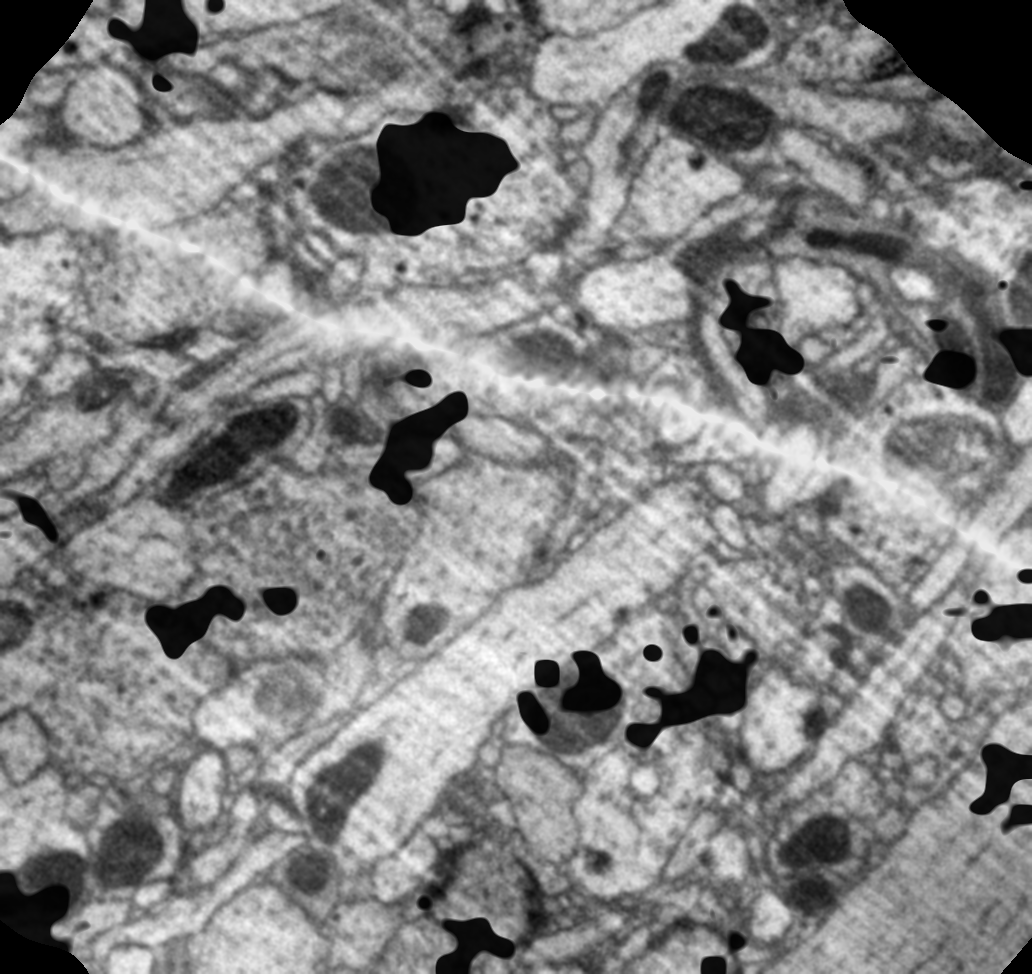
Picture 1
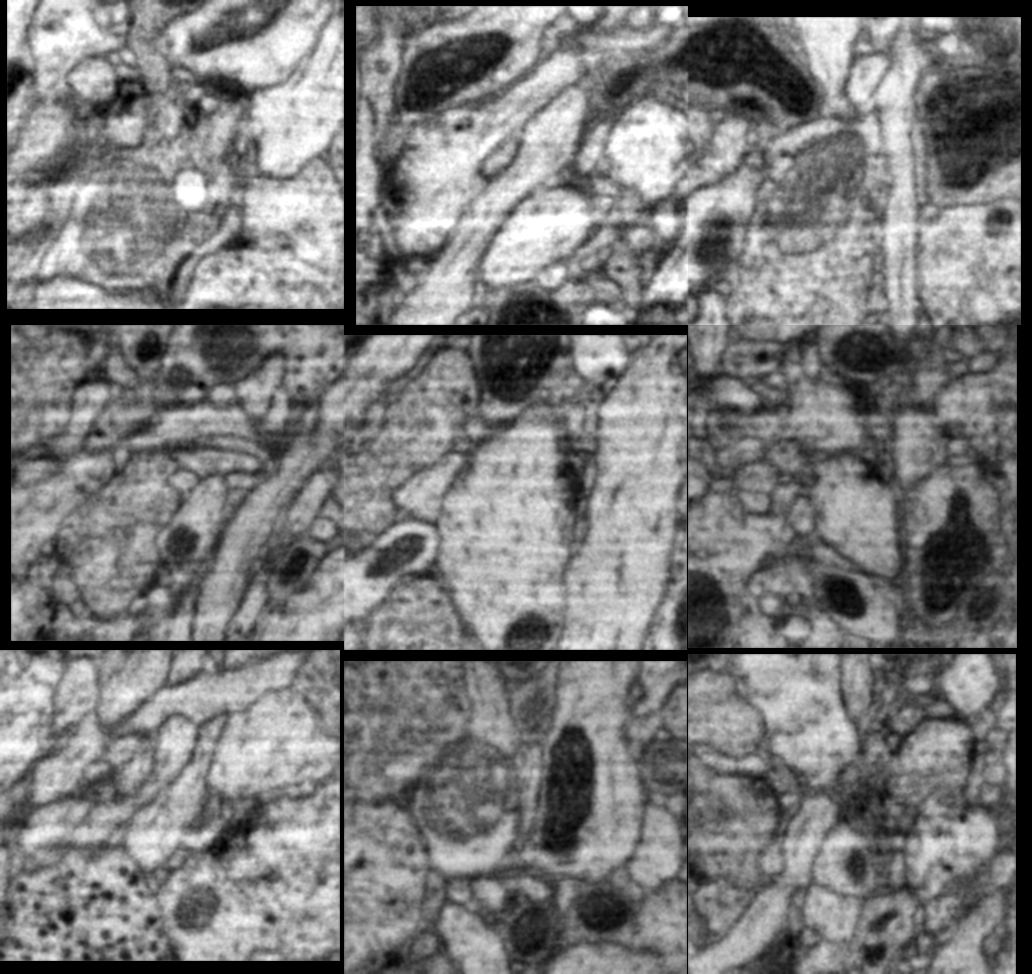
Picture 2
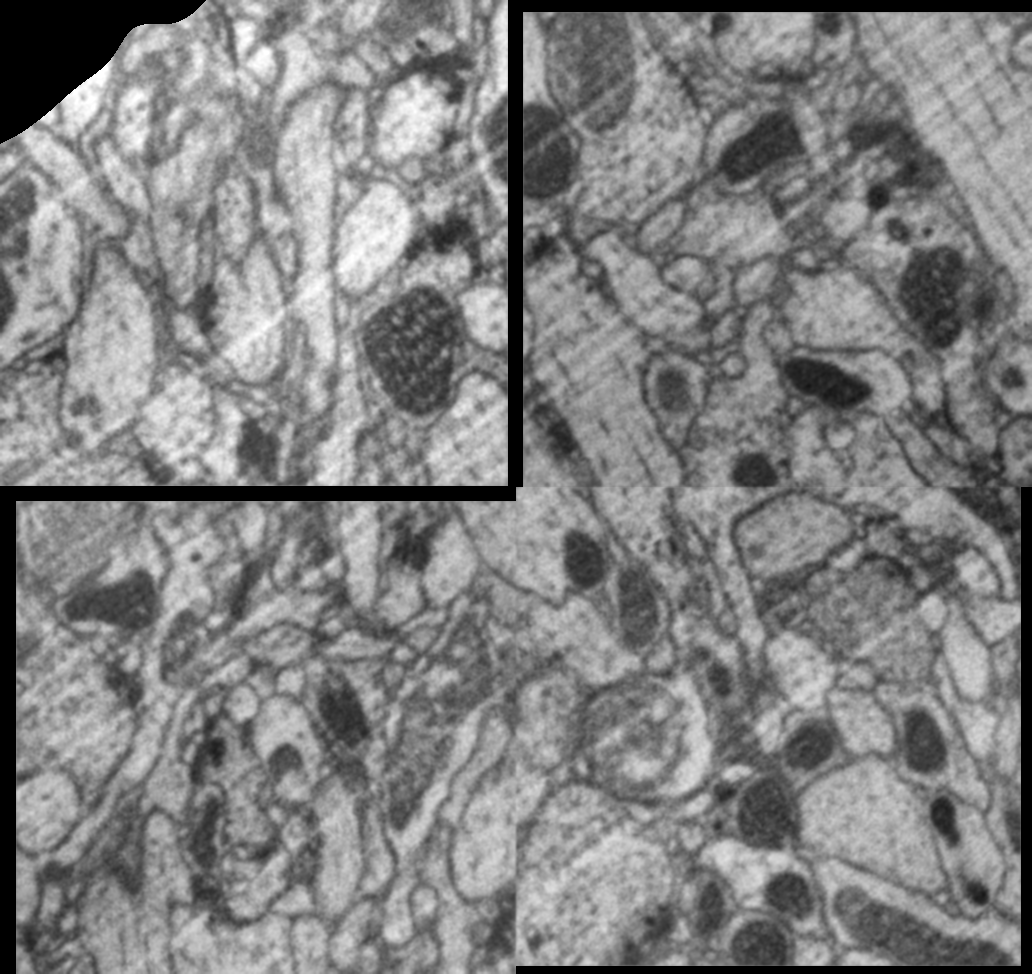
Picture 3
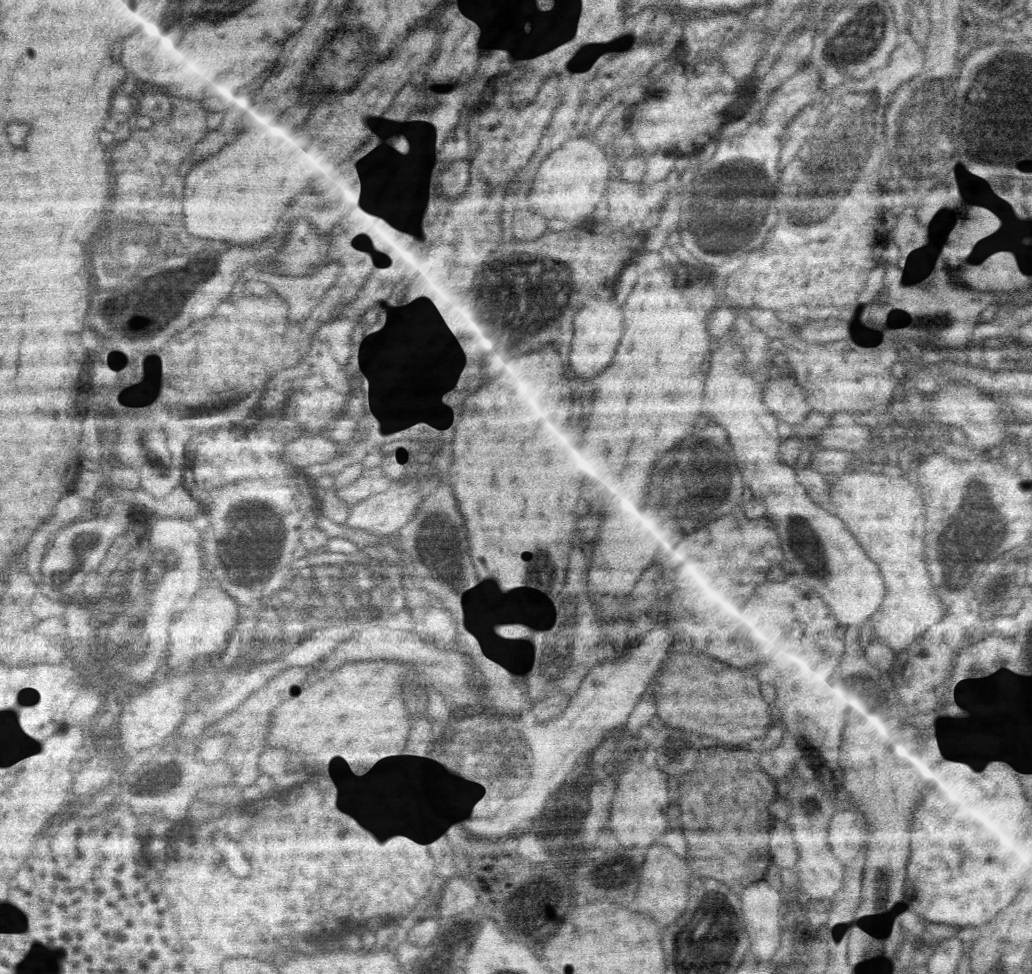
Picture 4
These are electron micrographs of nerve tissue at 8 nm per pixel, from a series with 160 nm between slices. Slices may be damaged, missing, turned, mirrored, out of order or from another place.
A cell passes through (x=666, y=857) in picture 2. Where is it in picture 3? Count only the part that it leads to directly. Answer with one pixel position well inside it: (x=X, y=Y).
(x=805, y=672)

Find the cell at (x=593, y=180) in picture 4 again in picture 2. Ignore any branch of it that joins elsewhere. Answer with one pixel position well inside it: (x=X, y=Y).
(x=546, y=228)

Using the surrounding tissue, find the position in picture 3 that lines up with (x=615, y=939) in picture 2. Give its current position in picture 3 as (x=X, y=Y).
(x=844, y=777)

